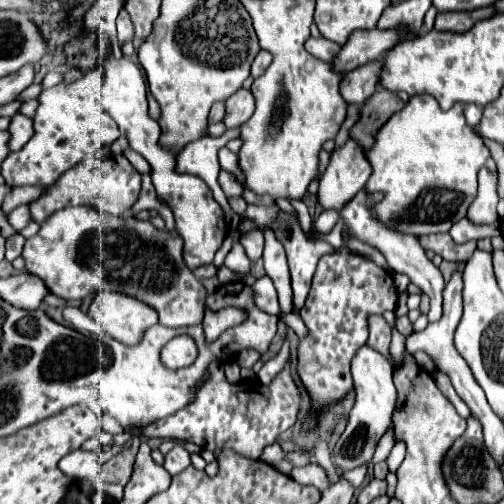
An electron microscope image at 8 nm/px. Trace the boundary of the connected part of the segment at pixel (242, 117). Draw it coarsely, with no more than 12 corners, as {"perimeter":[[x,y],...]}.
{"perimeter":[[250,90],[226,100],[224,126],[240,128],[254,114]]}

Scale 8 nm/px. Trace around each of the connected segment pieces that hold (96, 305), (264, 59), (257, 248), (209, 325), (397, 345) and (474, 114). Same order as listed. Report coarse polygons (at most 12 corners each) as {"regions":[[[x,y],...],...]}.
{"regions":[[[98,292],[88,311],[130,346],[158,322],[152,306],[122,292]],[[266,50],[252,62],[252,78],[258,78],[272,62]],[[244,232],[240,244],[250,260],[262,258],[264,232]],[[206,310],[206,342],[244,320],[242,310]],[[394,327],[390,355],[396,362],[403,358],[406,338]],[[475,104],[464,109],[466,123],[471,128],[479,124],[482,110]]]}

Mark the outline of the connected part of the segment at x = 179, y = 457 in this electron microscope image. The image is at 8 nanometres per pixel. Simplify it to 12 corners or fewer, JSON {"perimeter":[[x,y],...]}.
{"perimeter":[[176,446],[164,456],[166,472],[180,474],[190,466],[190,454]]}

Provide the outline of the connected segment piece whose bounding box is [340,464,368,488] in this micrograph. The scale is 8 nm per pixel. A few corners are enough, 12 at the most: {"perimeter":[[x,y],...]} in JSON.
{"perimeter":[[368,464],[344,472],[340,478],[354,488],[362,485]]}

